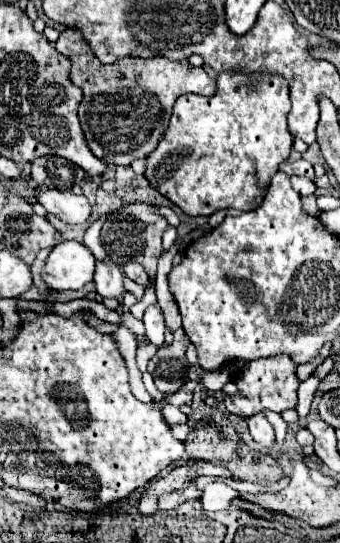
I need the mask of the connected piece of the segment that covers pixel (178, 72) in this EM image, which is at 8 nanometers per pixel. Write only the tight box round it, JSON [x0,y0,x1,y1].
[56,28,216,166]

